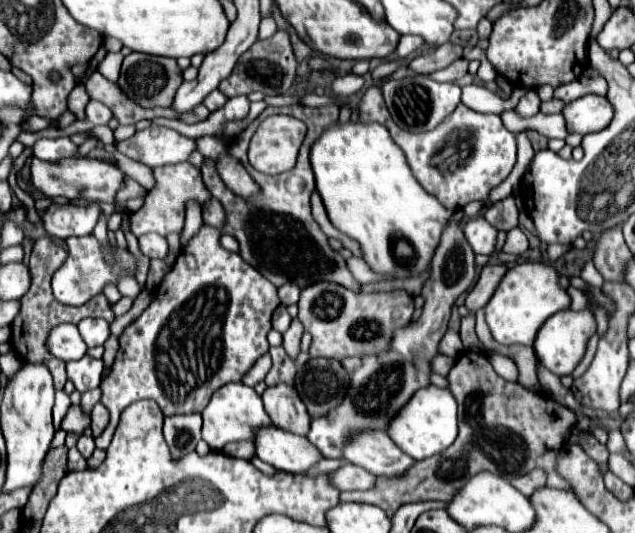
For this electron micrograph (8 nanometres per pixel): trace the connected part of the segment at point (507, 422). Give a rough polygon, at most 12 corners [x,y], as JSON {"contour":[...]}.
{"contour":[[482,351],[448,373],[460,433],[406,479],[378,477],[340,503],[392,517],[454,499],[482,471],[558,473],[574,411],[504,381]]}

